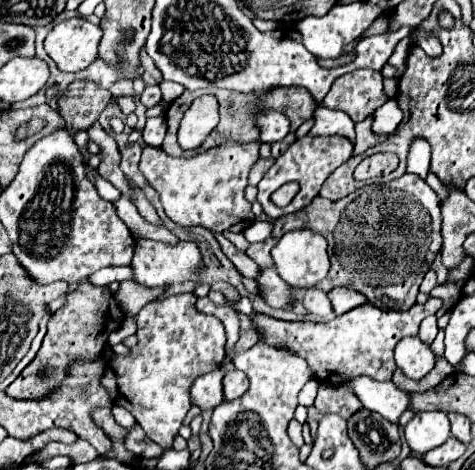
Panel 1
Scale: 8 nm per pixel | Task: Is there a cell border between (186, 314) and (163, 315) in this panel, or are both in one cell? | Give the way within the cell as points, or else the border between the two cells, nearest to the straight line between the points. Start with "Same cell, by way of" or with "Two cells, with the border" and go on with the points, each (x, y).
Same cell, by way of (176, 312)

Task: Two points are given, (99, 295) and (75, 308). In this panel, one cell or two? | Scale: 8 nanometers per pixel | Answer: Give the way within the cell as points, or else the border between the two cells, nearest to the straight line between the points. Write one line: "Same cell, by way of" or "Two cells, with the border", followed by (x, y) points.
Same cell, by way of (91, 307)

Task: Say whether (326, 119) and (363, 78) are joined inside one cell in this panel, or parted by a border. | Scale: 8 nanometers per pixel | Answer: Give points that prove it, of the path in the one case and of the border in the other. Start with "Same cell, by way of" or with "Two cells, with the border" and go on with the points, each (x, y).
Two cells, with the border (322, 107), (330, 108), (333, 110), (342, 110), (343, 112), (346, 112), (346, 115), (349, 115), (350, 119), (353, 119), (356, 123)

